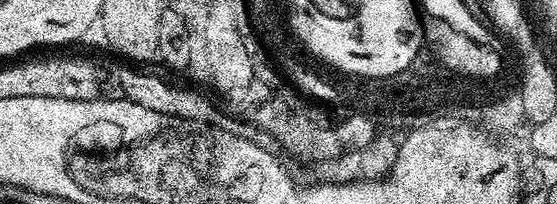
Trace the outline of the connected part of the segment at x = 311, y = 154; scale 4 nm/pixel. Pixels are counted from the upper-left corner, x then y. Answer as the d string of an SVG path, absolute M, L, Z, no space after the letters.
M279 96L273 97L270 104L264 105L259 111L251 111L250 116L258 127L269 131L279 142L281 149L293 152L300 160L313 162L322 159L338 158L340 155L350 154L351 151L362 150L370 146L376 140L372 135L372 127L369 123L332 125L321 115L316 108L311 108L303 101L282 99Z

